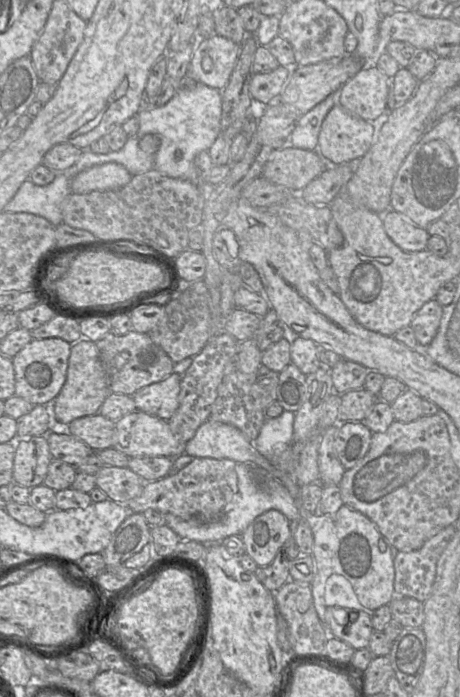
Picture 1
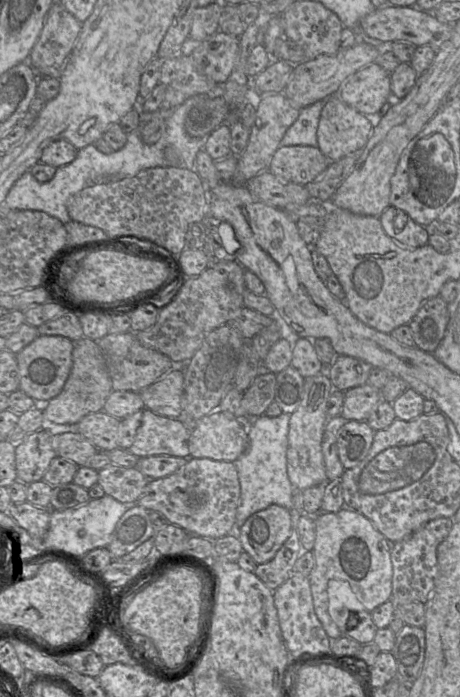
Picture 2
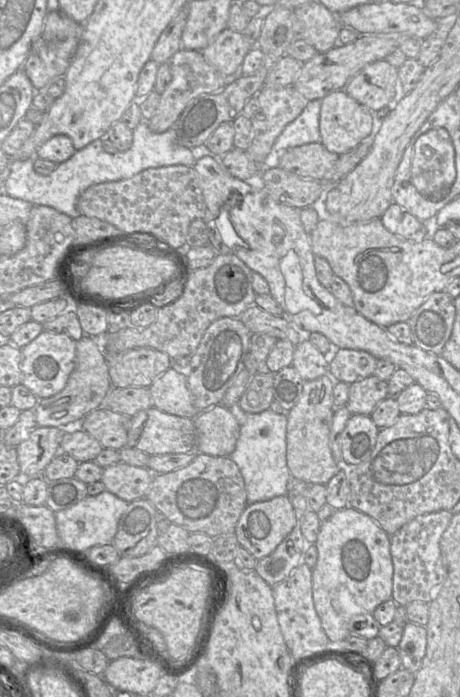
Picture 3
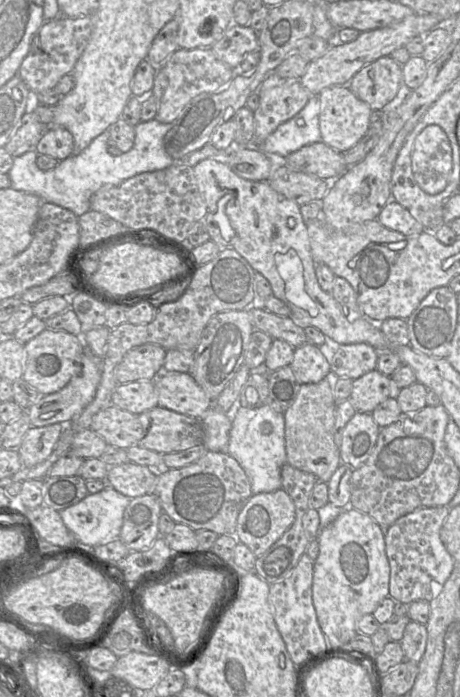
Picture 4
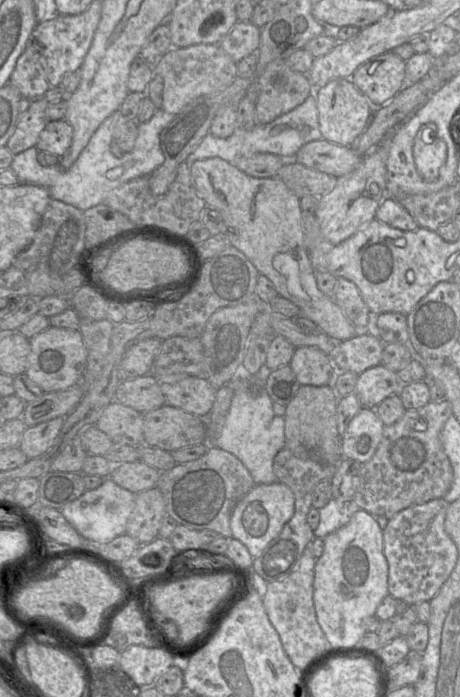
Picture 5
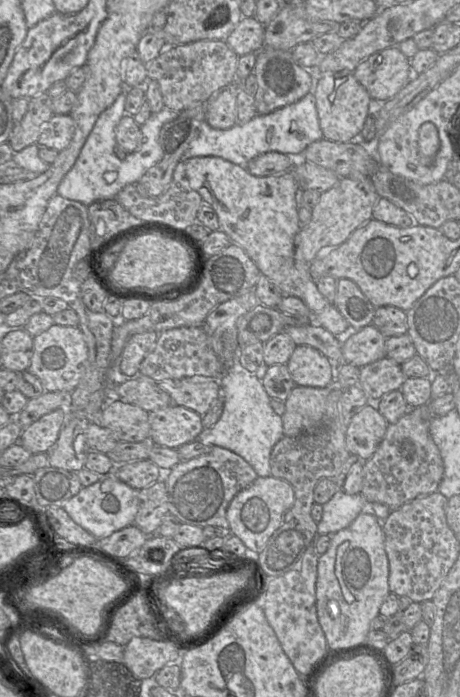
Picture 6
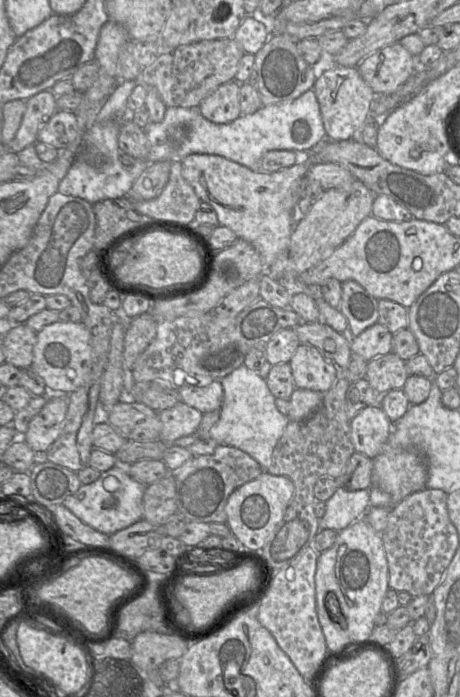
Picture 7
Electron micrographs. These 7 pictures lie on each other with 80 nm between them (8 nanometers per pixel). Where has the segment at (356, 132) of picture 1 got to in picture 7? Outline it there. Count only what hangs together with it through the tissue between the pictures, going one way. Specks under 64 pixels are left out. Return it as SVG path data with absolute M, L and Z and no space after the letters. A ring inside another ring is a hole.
M336 66L324 71L314 83L327 139L345 141L357 137L369 119L369 110L375 93L364 81L357 67Z

